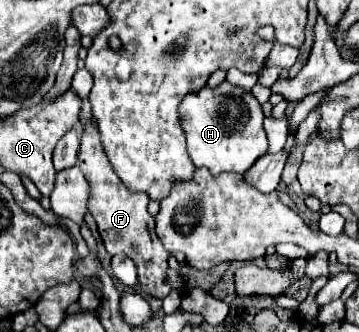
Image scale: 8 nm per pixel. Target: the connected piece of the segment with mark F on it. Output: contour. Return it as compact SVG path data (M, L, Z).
M87 123L81 133L81 149L79 149L79 163L77 163L91 183L91 215L97 221L99 235L105 243L105 249L109 255L125 253L137 263L139 269L139 287L143 293L165 299L171 293L171 287L165 283L165 271L167 271L167 257L169 253L157 239L153 231L155 219L149 215L149 195L145 193L133 193L129 191L117 173L113 171L113 165L109 165L109 157L105 155L105 149L101 147L101 133L97 131L95 123Z

